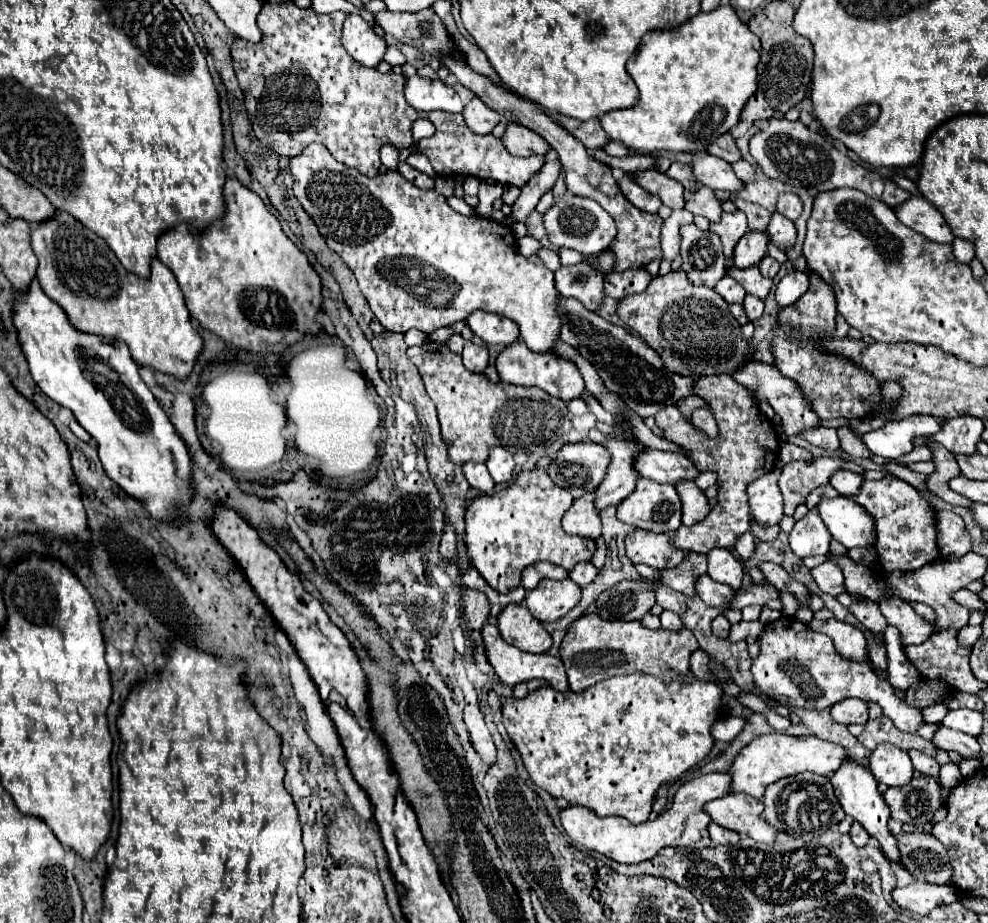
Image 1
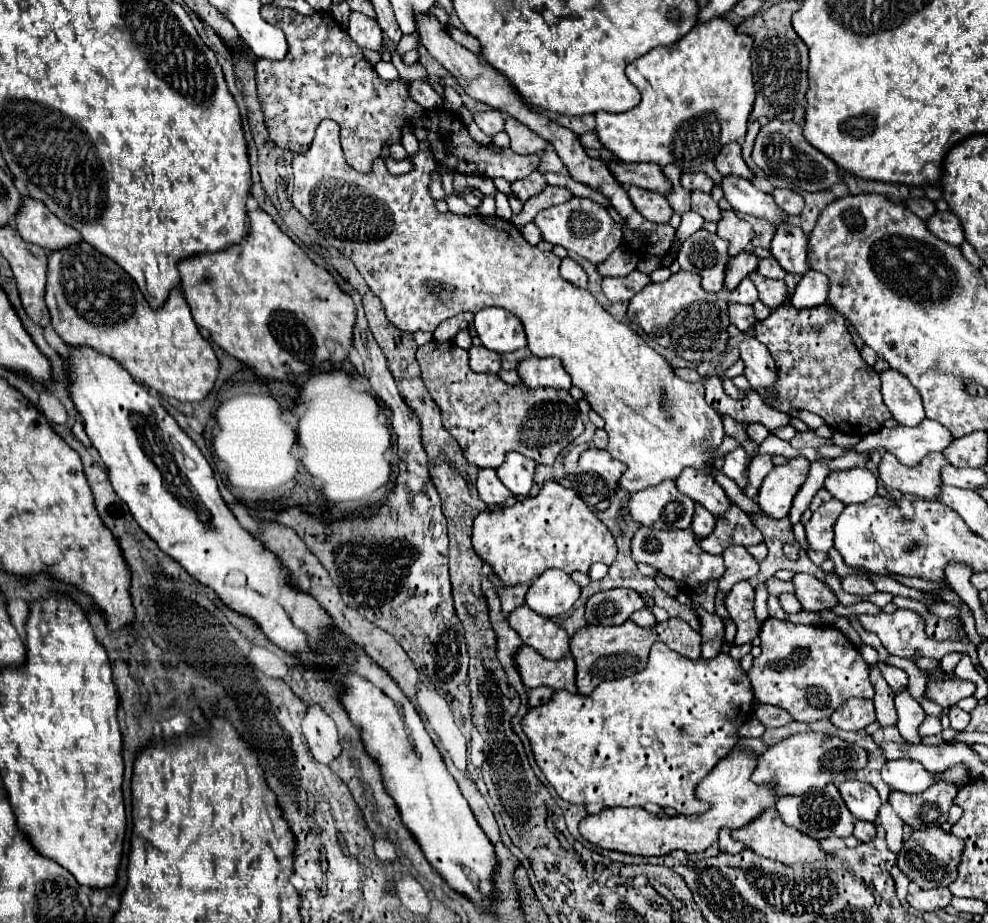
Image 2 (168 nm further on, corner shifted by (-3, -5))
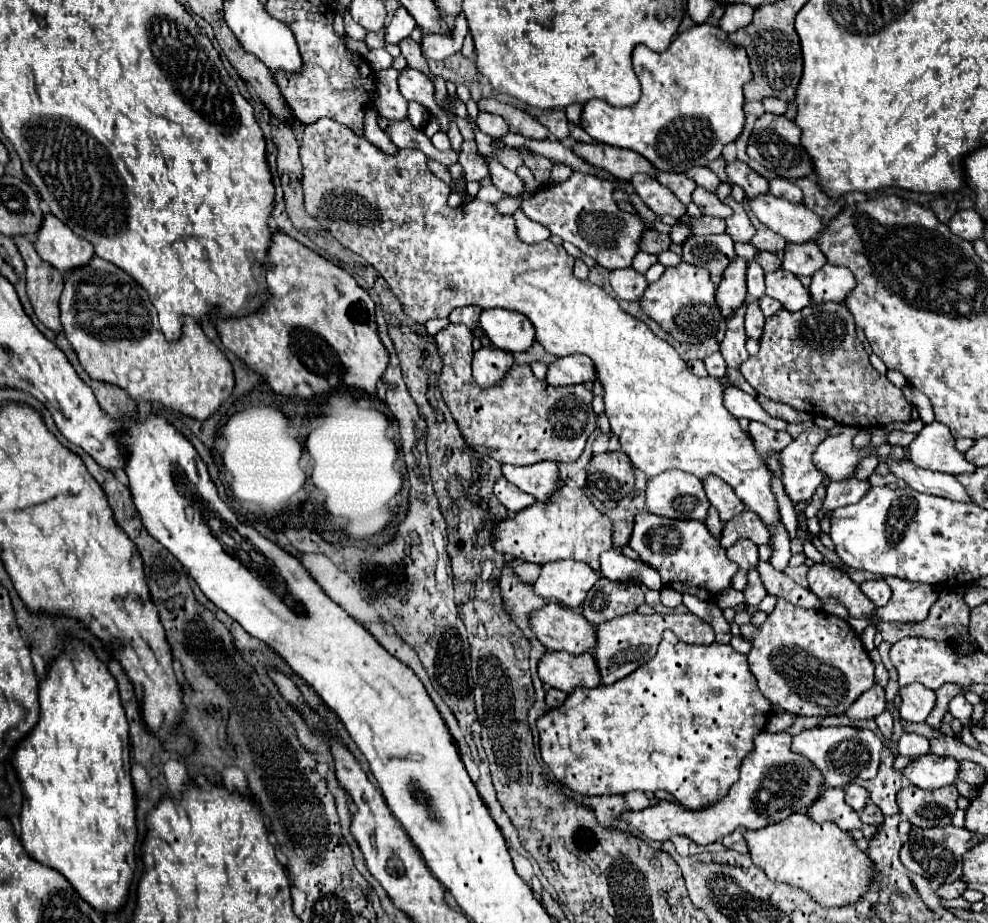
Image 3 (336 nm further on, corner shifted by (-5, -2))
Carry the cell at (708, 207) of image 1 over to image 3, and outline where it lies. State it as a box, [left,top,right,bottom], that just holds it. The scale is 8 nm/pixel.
[693,187,733,219]

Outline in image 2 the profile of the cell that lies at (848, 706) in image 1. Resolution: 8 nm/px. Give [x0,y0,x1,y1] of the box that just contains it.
[831,698,875,730]

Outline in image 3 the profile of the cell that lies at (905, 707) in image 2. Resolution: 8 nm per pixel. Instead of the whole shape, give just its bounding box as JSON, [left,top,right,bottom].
[899,733,931,761]

